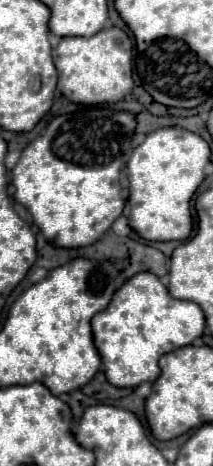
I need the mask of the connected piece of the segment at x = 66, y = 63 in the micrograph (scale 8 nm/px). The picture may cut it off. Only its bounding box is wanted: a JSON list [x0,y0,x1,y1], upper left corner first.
[52,28,134,104]

